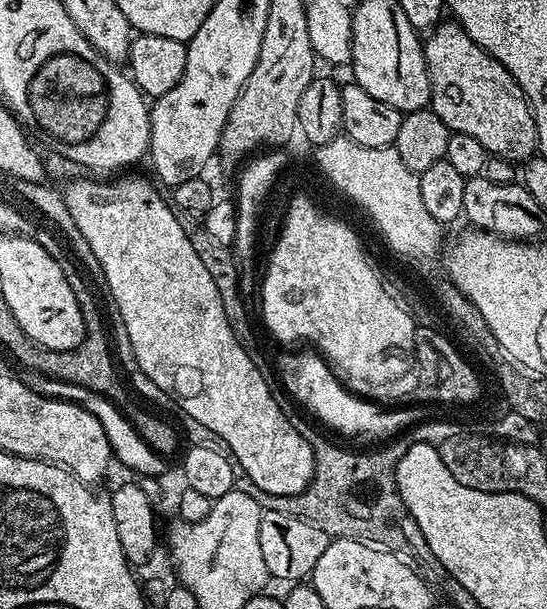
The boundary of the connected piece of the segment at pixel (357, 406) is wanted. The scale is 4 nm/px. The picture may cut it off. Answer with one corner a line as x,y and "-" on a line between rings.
302,349
299,352
289,352
278,360
277,368
282,382
280,385
294,403
299,406
301,404
304,407
302,409
328,431
347,438
365,440
364,443
367,444
381,444
428,419
429,413
423,408
424,405
391,410
356,394
340,380
336,371
320,353

